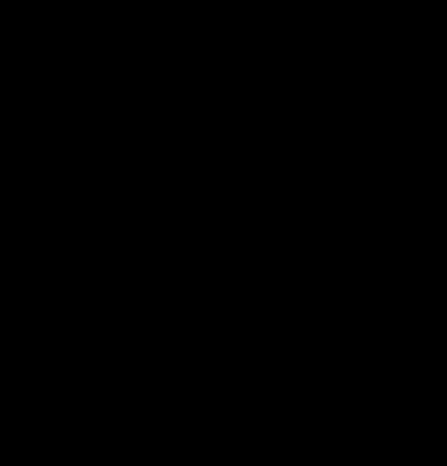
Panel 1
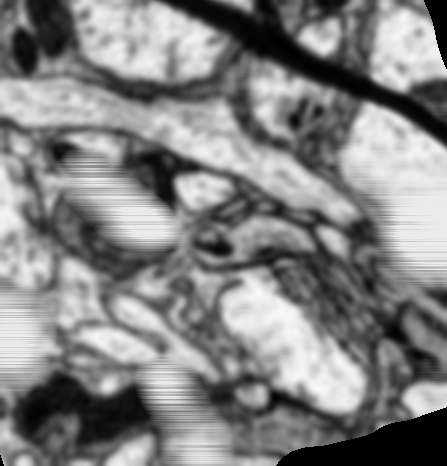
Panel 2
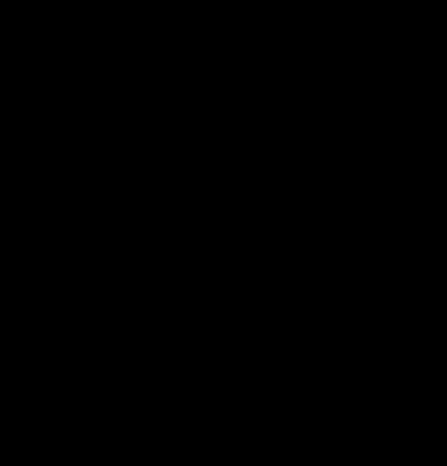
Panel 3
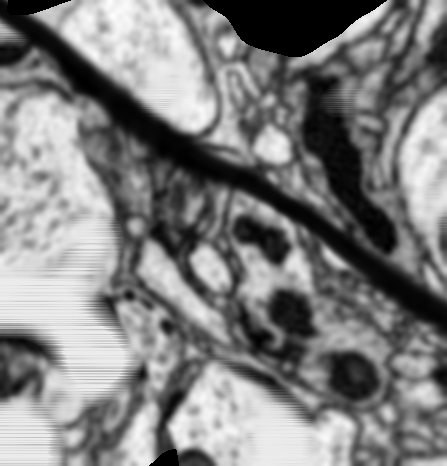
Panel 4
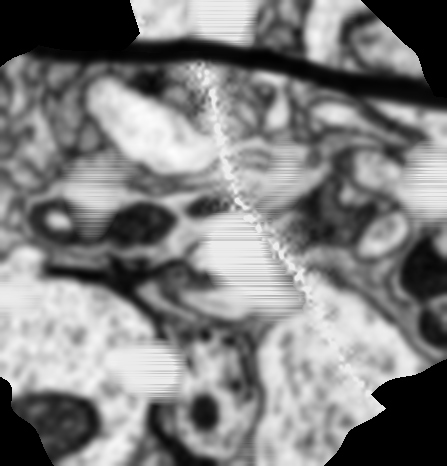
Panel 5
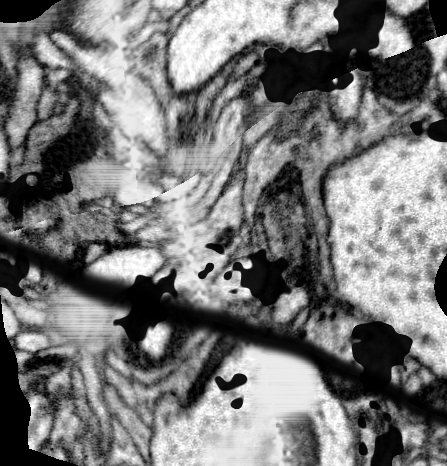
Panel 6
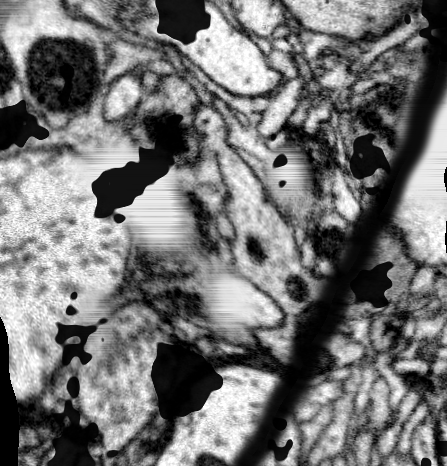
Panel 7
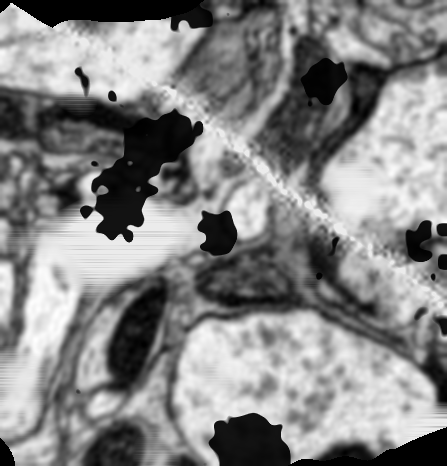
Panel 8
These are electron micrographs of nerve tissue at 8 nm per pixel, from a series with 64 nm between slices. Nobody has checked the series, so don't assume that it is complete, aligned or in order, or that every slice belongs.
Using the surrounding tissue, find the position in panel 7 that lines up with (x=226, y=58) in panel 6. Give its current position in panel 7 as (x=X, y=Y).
(x=207, y=69)

